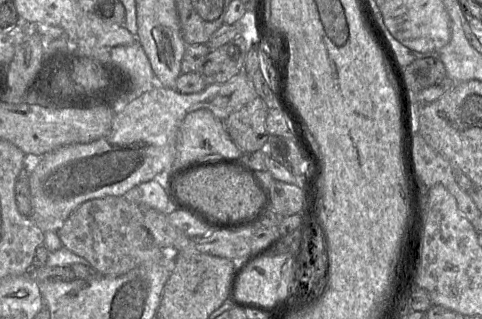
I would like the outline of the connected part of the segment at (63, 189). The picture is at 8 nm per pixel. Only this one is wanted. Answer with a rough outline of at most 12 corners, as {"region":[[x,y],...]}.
{"region":[[243,71],[197,93],[155,86],[90,143],[27,155],[32,214],[57,232],[82,203],[162,177],[185,116],[258,96]]}

